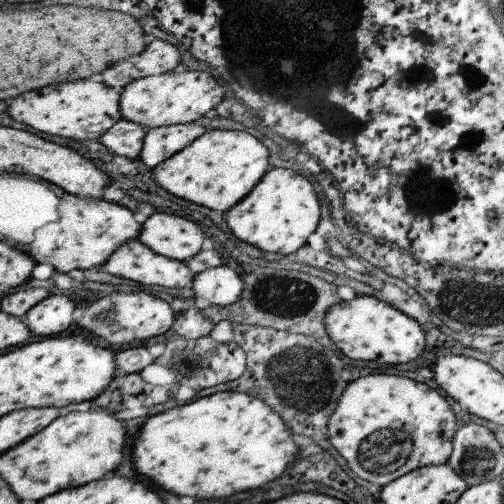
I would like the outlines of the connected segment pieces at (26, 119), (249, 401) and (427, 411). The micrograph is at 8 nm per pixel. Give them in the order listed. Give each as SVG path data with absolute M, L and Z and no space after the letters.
M76 80L76 82L46 86L42 90L20 94L16 102L12 102L12 106L8 108L8 114L14 120L30 126L32 130L89 143L98 140L121 119L119 109L121 98L122 94L114 91L104 82Z
M221 391L148 417L135 436L132 464L140 476L152 480L170 494L200 500L226 498L232 492L252 490L278 478L299 449L292 442L292 435L283 418L263 399L241 392Z
M374 374L348 383L342 392L339 404L332 415L332 426L328 427L330 444L346 460L352 473L376 486L390 485L397 478L413 470L446 464L451 458L452 436L456 432L456 416L448 402L427 384L414 382L404 376Z

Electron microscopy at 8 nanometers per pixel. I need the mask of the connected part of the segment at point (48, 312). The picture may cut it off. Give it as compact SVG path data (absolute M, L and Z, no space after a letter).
M53 294L32 308L25 320L34 336L54 336L64 330L68 332L68 328L74 324L76 307L70 298Z

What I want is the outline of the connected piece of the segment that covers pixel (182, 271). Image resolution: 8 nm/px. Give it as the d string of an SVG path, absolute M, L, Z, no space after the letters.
M139 239L126 241L120 248L116 249L108 257L107 262L103 264L102 270L114 274L114 276L121 276L122 278L128 278L128 280L136 280L140 284L158 284L158 286L164 286L164 288L190 287L195 275L186 261L180 262L169 259L164 255L156 254L155 251L149 249Z

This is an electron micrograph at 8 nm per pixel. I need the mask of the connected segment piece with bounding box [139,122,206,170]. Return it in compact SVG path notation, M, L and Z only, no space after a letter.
M198 122L168 125L147 129L143 138L143 149L139 154L140 160L151 170L162 164L168 158L179 153L204 134L206 129Z

